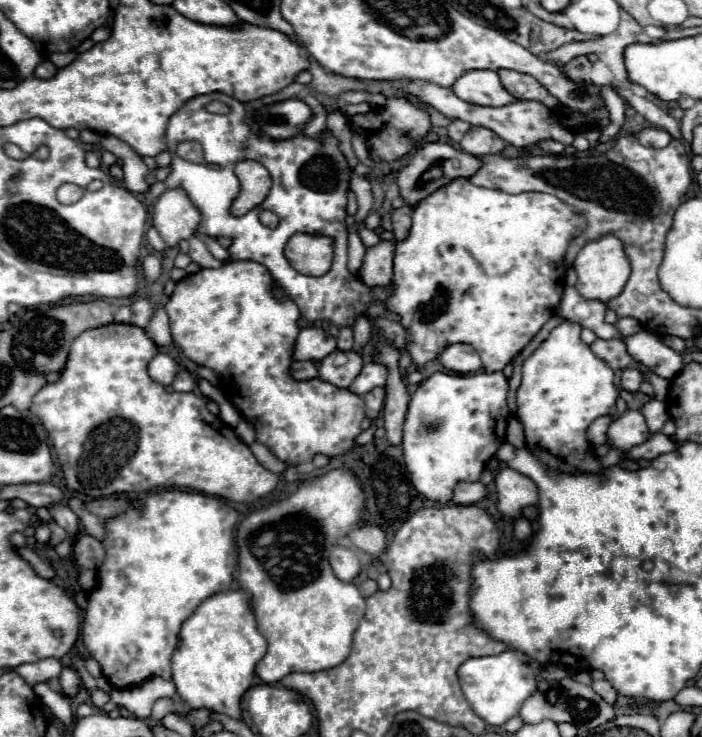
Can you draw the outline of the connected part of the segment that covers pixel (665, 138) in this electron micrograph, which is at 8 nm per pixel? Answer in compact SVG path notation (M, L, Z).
M644 128L642 132L636 134L636 138L642 146L652 146L652 148L664 148L672 140L672 136L662 128Z

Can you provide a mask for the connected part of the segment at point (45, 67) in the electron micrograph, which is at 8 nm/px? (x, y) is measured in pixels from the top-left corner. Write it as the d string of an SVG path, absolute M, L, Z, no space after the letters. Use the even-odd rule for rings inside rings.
M44 60L36 70L34 70L34 76L36 78L42 78L42 80L48 80L56 74L56 66L50 62L50 60Z

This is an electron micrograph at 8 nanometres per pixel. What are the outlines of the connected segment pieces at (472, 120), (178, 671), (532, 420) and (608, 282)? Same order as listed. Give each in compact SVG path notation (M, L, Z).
M410 82L404 86L404 90L408 92L408 96L416 96L422 104L428 104L428 106L440 110L448 118L458 118L472 126L482 126L482 128L496 132L504 142L508 142L516 148L526 148L526 146L532 146L532 144L544 142L544 140L558 140L562 144L574 142L574 136L564 126L560 126L552 118L552 112L540 102L524 102L522 100L522 102L514 102L514 104L508 104L502 108L490 108L490 106L476 106L476 104L464 102L450 88L442 88L438 84L426 84L420 88L414 82Z
M246 590L218 592L206 598L180 628L180 642L172 656L172 680L178 696L190 708L210 708L242 720L240 700L250 688L256 662L266 654L266 640L256 628L252 594Z
M564 320L524 362L516 410L526 430L526 448L542 464L568 474L598 472L602 468L586 440L586 428L598 416L614 416L618 398L614 372L582 344L581 330L580 324Z
M604 234L598 240L586 242L582 246L582 250L576 254L574 270L578 274L576 290L584 298L588 298L588 300L600 300L600 302L608 302L608 300L616 298L624 290L624 286L626 286L626 282L630 278L628 256L624 252L622 242L614 234Z

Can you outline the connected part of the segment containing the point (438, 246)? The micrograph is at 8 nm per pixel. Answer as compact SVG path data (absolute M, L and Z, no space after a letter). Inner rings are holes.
M456 178L420 200L412 214L408 238L396 242L394 292L386 302L388 312L398 314L400 324L408 332L404 350L412 362L422 366L434 360L448 344L464 342L480 354L486 372L504 370L544 326L546 308L548 318L556 312L564 292L564 254L570 240L582 230L584 218L556 196L544 192L506 194L474 186L466 178Z

